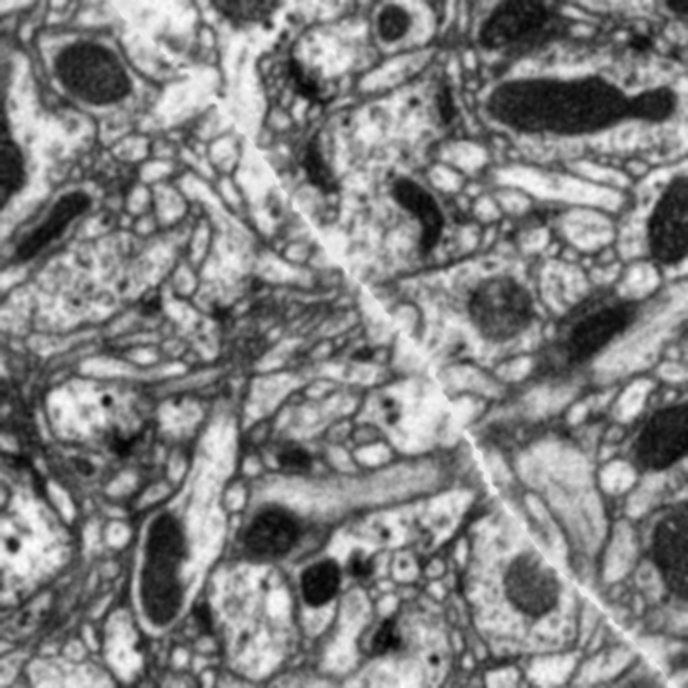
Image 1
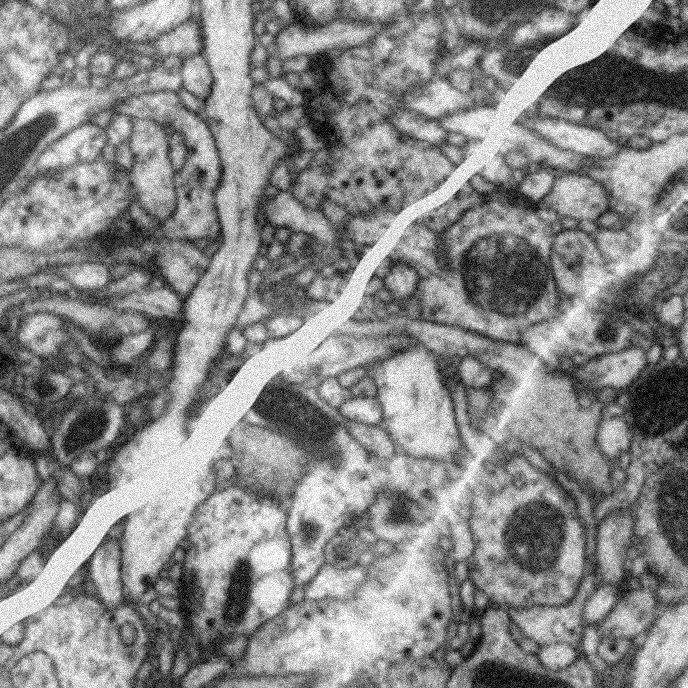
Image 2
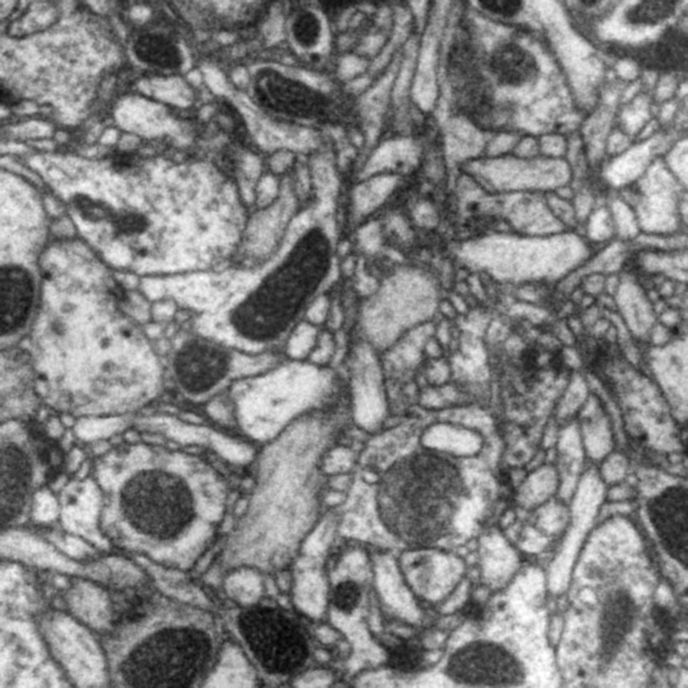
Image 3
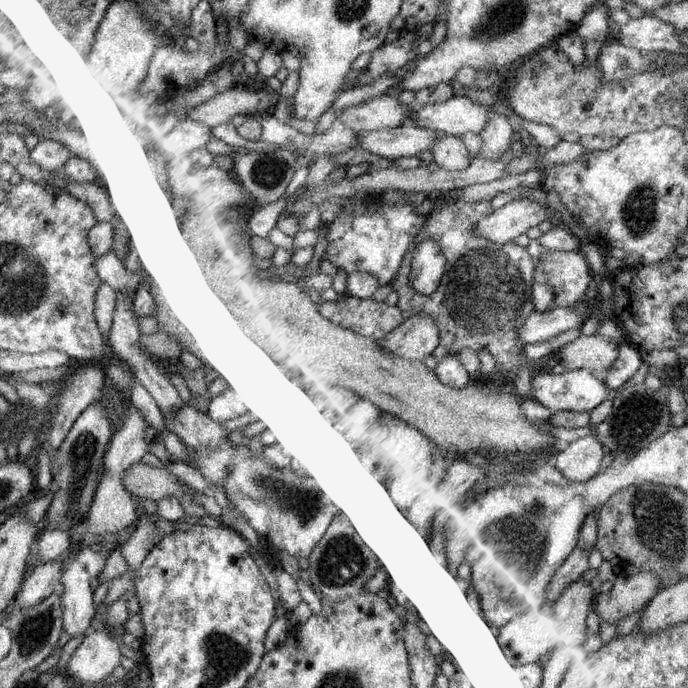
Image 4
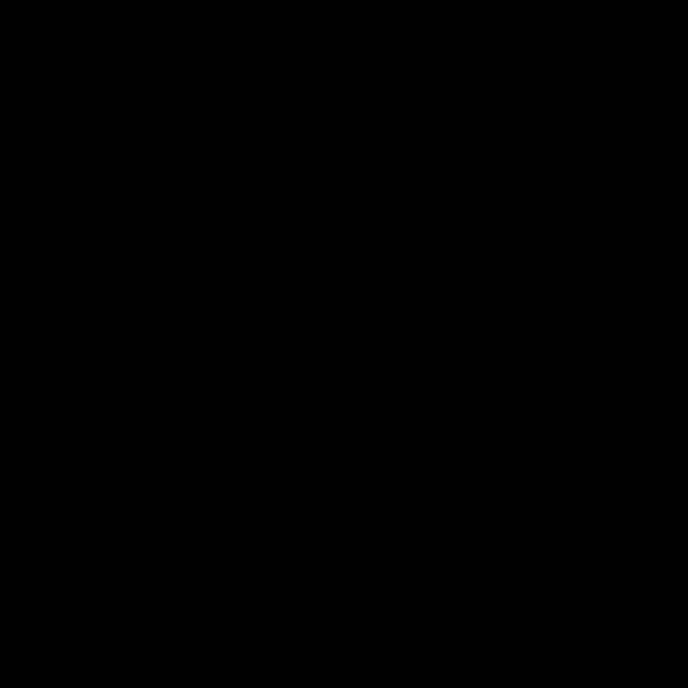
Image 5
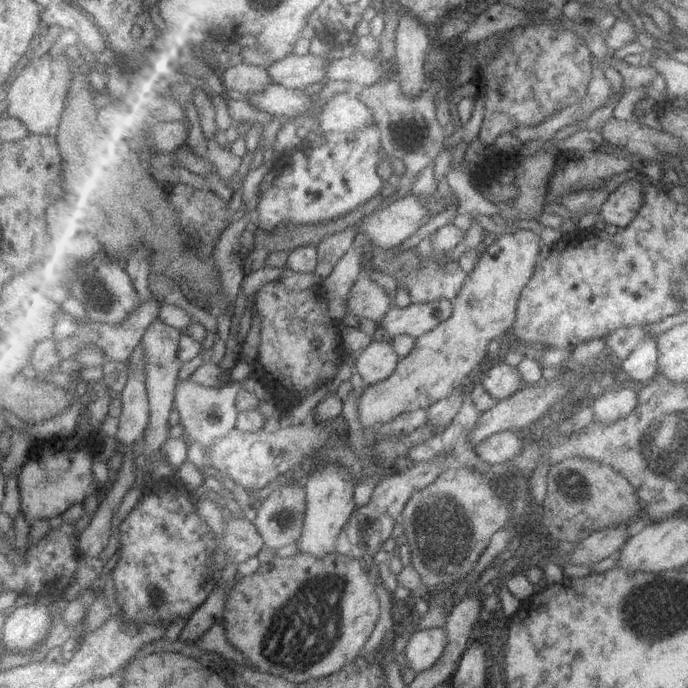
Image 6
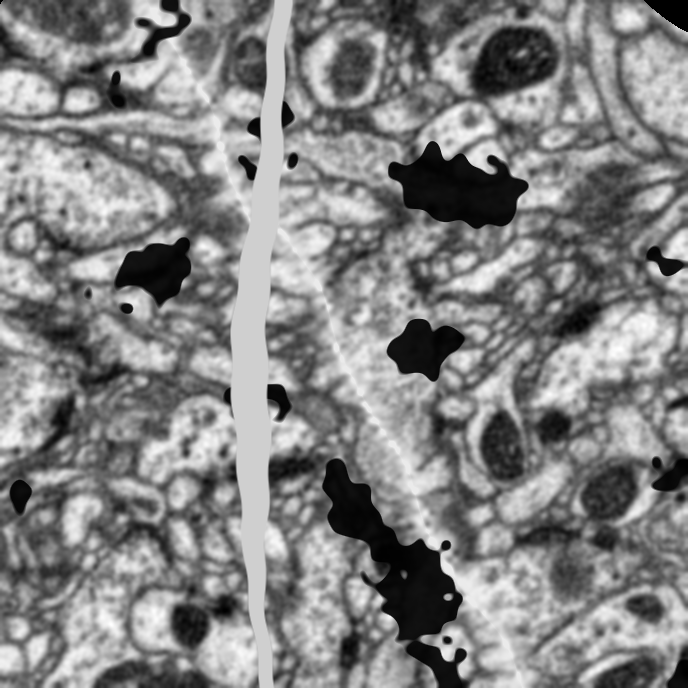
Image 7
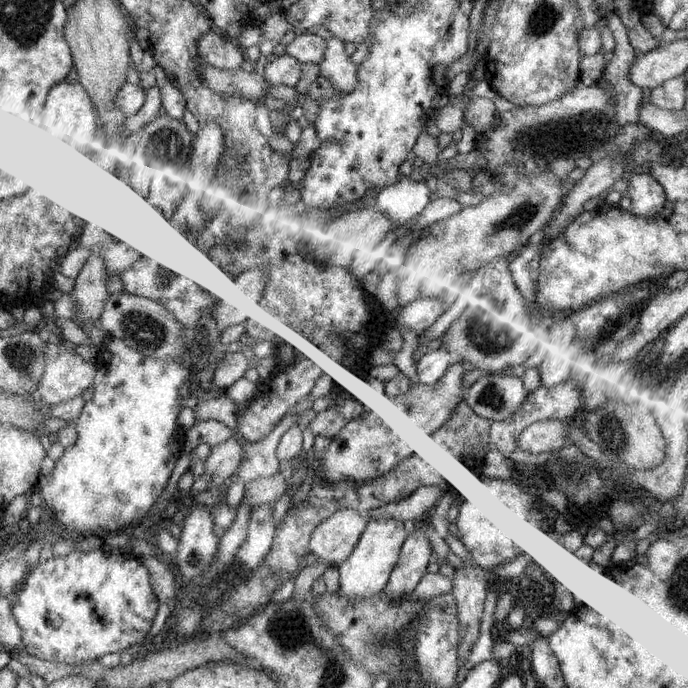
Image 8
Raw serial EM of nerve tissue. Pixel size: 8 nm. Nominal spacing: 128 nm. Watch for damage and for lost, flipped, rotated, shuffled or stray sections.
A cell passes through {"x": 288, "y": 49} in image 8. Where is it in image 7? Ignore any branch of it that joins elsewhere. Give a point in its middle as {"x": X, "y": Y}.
{"x": 181, "y": 543}

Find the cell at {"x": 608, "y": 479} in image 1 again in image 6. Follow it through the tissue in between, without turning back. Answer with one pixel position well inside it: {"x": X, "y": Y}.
{"x": 501, "y": 449}

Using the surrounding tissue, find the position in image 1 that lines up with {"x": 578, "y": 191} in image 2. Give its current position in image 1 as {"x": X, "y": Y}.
{"x": 570, "y": 220}

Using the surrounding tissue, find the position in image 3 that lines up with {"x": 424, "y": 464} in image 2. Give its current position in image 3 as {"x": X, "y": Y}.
{"x": 245, "y": 403}

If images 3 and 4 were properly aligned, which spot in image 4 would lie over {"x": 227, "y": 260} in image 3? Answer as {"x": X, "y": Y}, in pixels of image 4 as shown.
{"x": 242, "y": 541}

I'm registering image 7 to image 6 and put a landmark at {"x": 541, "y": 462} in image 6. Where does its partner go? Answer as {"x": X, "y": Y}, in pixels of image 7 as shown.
{"x": 208, "y": 67}

